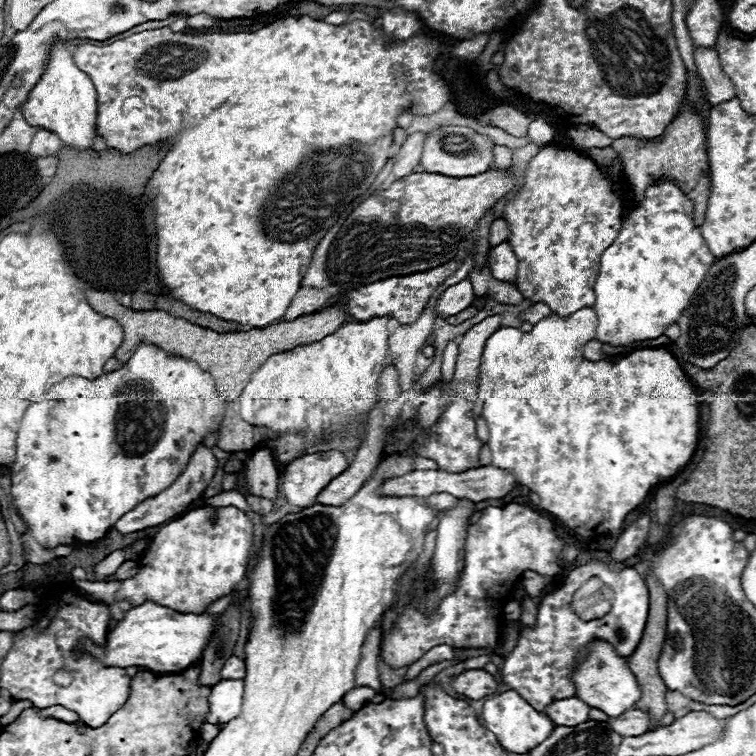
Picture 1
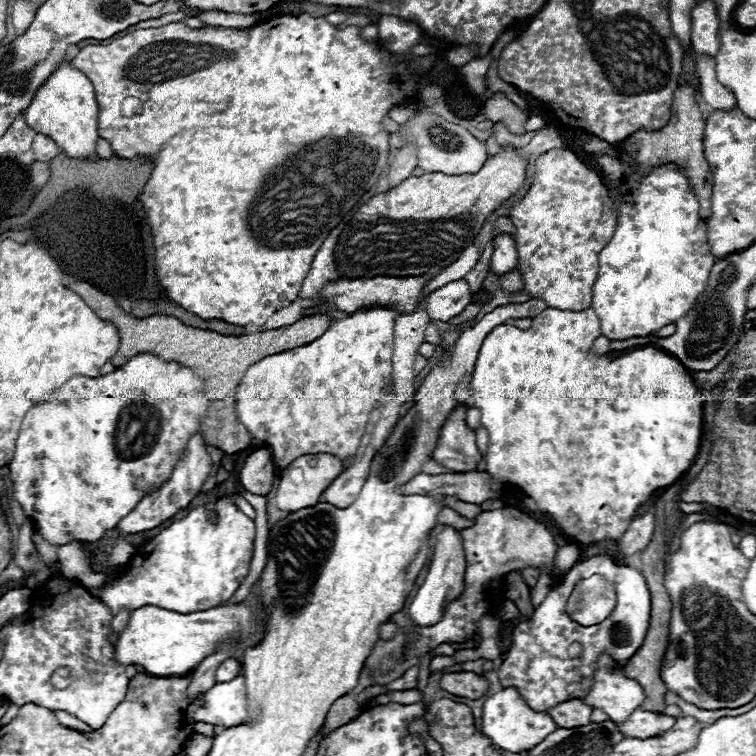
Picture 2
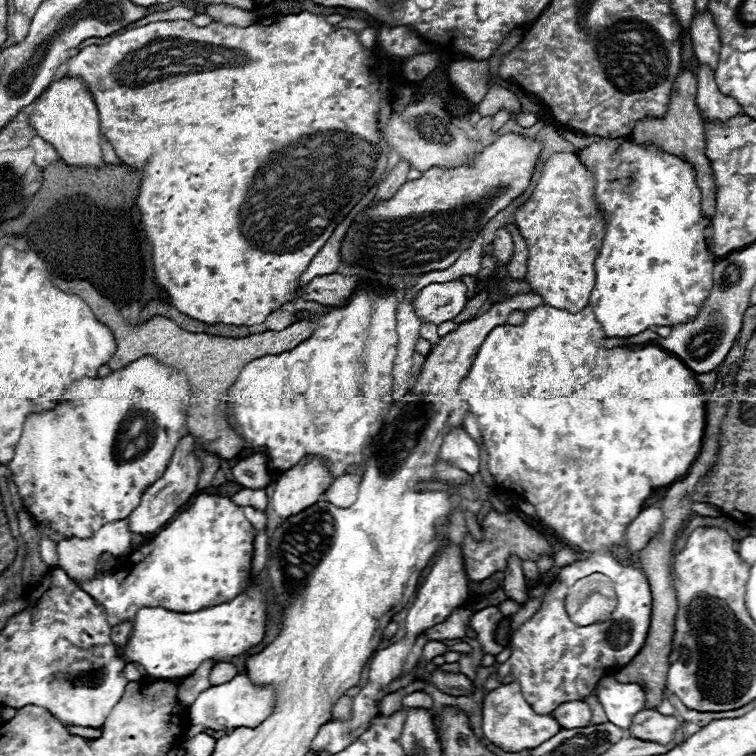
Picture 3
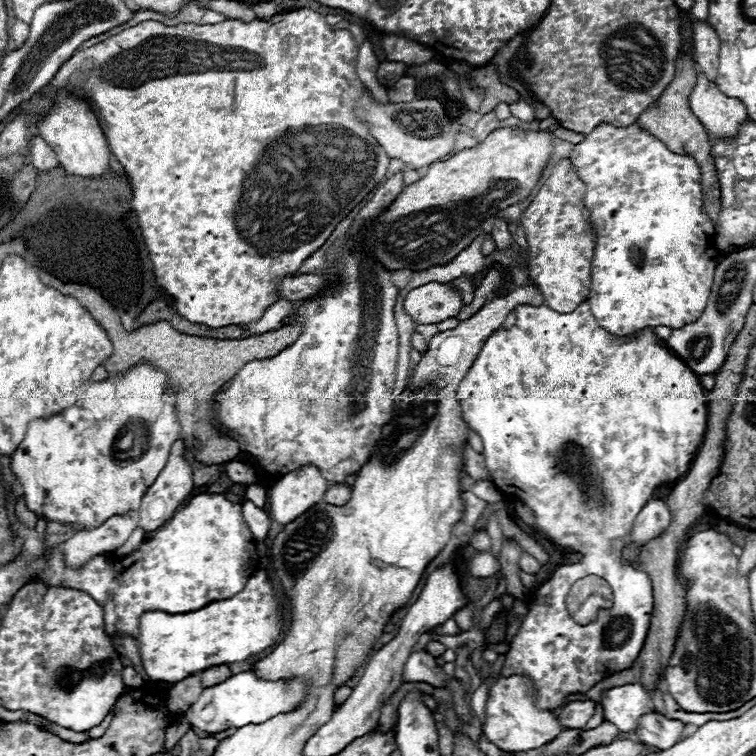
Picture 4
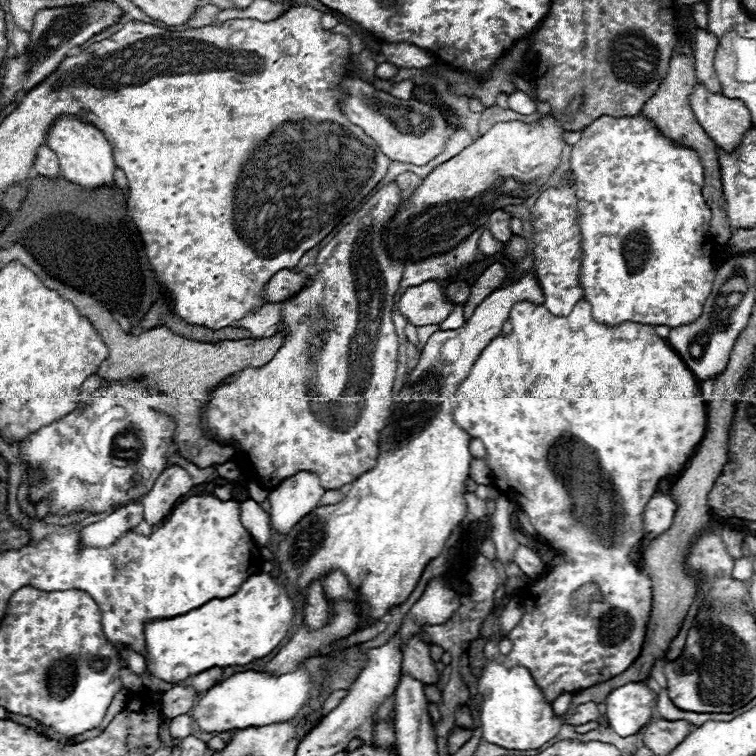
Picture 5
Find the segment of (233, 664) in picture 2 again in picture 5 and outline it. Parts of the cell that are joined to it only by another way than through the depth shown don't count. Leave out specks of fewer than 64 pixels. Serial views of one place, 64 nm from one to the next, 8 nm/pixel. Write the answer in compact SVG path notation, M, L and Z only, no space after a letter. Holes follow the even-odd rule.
M210 668L206 672L200 672L196 676L192 676L188 682L198 690L198 692L206 692L210 686L214 686L222 676L222 670L220 668Z

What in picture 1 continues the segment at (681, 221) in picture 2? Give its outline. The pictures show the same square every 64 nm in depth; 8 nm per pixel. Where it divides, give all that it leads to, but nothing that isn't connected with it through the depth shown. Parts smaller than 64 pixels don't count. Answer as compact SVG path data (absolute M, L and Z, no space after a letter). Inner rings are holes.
M668 178L652 182L644 192L642 202L628 210L616 240L600 256L600 274L594 284L596 302L592 306L598 316L596 340L614 346L626 346L636 340L658 338L662 336L664 328L674 324L686 306L690 306L690 300L702 284L702 278L706 278L706 270L710 270L710 266L716 262L706 240L702 238L700 226L694 224L692 214L694 202L674 180Z

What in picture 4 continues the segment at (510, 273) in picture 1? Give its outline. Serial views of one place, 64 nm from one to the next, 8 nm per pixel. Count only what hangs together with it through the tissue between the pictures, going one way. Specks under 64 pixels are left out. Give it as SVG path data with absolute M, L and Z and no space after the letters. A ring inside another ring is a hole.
M494 218L494 220L496 222L492 226L492 238L500 250L506 250L512 244L512 234L508 230L508 222L502 218Z

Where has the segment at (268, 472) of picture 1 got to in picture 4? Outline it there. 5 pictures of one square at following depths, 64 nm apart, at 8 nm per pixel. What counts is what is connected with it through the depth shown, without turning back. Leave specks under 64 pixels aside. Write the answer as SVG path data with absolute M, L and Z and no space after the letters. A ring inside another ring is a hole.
M228 462L228 464L222 466L222 470L226 472L226 476L228 476L232 482L238 482L238 484L256 484L256 482L260 480L256 468L250 466L250 464Z

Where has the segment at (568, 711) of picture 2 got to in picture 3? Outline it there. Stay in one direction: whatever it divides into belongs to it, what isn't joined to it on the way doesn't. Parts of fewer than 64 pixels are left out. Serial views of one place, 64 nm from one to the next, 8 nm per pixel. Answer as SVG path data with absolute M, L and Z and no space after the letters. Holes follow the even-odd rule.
M572 700L572 702L564 702L560 704L552 716L558 720L558 724L562 728L584 728L590 722L592 710L586 702L582 700Z

